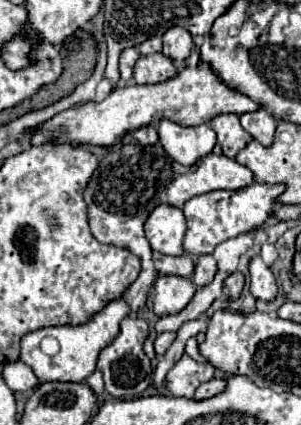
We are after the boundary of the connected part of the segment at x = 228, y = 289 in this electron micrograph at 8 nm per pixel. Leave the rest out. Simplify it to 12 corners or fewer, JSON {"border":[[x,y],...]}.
{"border":[[235,271],[225,279],[223,293],[231,301],[241,297],[245,277]]}

